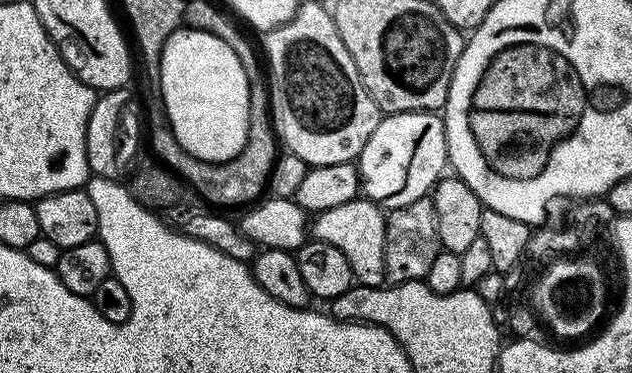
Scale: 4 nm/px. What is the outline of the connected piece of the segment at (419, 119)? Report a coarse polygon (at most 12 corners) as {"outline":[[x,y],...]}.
{"outline":[[386,114],[359,156],[382,209],[426,198],[447,167],[445,120]]}

